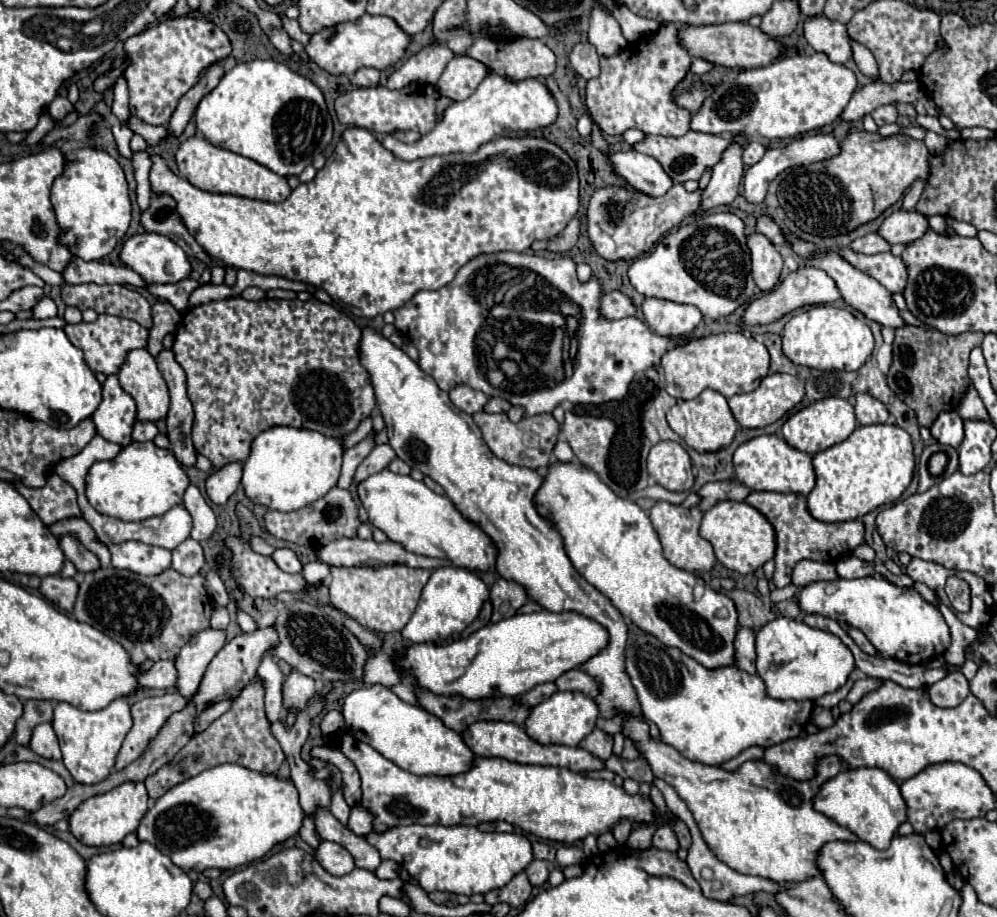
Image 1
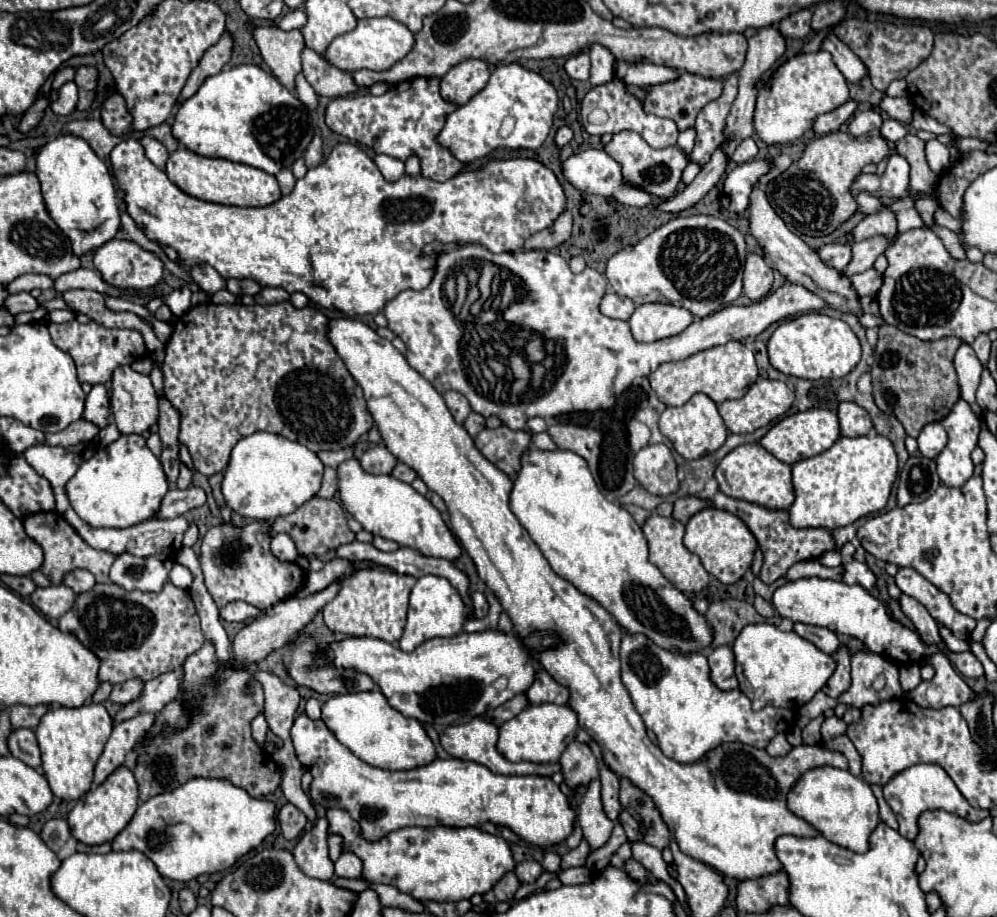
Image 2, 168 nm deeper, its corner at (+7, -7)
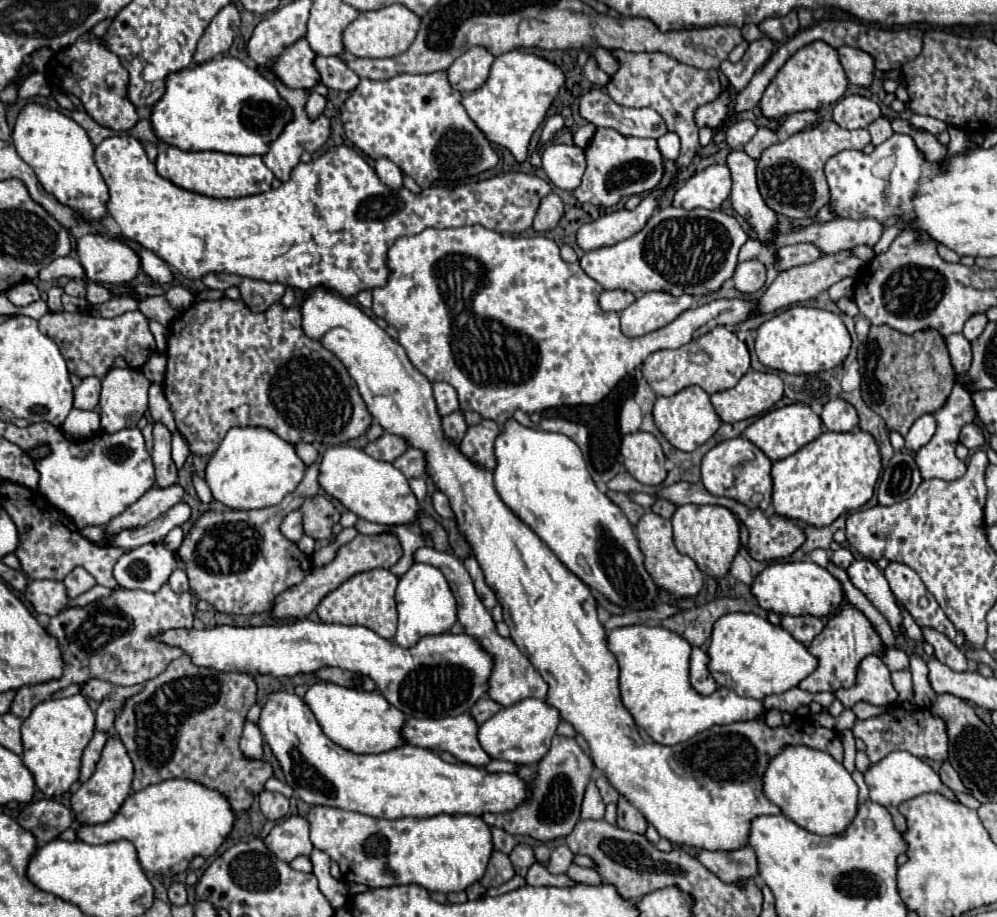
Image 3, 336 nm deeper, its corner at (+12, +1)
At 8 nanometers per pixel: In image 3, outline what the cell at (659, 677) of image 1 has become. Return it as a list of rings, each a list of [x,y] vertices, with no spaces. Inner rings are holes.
[[[618,627],[610,631],[608,647],[620,665],[620,693],[624,707],[632,713],[636,725],[660,745],[678,745],[714,725],[758,721],[766,715],[762,701],[740,697],[726,687],[718,687],[712,695],[700,695],[690,683],[692,645],[664,627]]]

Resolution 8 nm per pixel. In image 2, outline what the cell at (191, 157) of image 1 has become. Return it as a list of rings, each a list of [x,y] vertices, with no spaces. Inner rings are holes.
[[[179,147],[175,153],[169,155],[165,173],[181,191],[201,201],[211,201],[221,205],[239,205],[239,207],[265,207],[275,203],[281,197],[279,183],[273,175],[251,165],[233,163],[227,159],[201,157],[185,147]]]

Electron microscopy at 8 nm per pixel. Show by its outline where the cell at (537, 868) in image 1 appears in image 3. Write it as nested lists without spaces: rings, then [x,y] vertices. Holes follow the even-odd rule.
[[[518,845],[518,847],[514,847],[514,851],[510,853],[510,861],[512,861],[512,865],[514,865],[516,875],[526,877],[528,869],[536,863],[536,857],[534,857],[534,851],[532,851],[528,845]]]

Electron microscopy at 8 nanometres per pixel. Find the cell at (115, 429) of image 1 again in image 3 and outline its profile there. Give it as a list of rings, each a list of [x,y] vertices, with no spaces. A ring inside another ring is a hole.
[[[86,377],[82,383],[74,389],[74,407],[92,411],[98,405],[100,399],[100,379],[98,377]]]

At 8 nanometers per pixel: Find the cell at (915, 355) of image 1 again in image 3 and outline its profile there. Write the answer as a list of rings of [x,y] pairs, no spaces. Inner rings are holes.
[[[872,325],[866,343],[858,347],[858,363],[864,403],[884,417],[890,431],[902,435],[908,433],[918,417],[938,411],[956,383],[948,347],[936,329],[904,335],[888,325]]]

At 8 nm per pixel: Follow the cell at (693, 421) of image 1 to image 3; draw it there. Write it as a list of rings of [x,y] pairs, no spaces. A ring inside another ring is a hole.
[[[696,385],[682,389],[672,397],[658,397],[654,405],[654,421],[668,443],[672,443],[680,451],[694,451],[698,445],[706,443],[720,427],[720,417],[710,403],[710,395]]]

